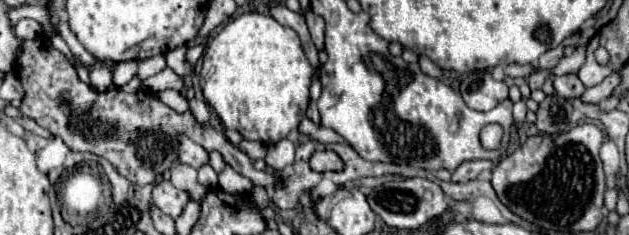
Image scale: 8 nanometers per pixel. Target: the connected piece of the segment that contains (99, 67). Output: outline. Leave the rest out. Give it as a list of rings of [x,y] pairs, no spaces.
[[[96,60],[90,66],[84,66],[90,74],[90,82],[94,88],[98,90],[106,90],[108,86],[112,86],[112,74],[116,68],[114,60]]]

